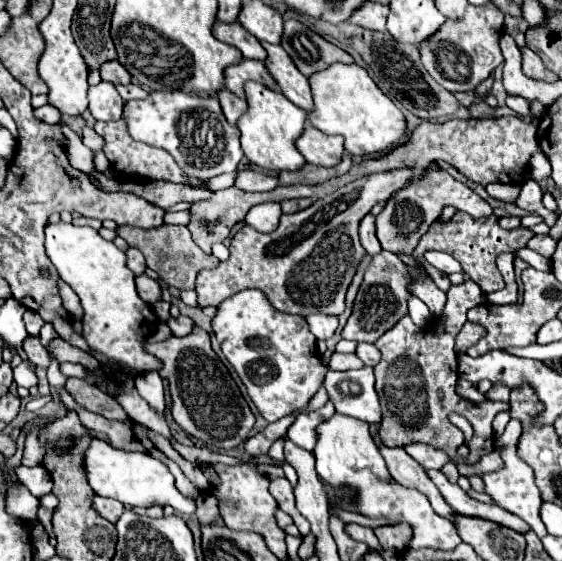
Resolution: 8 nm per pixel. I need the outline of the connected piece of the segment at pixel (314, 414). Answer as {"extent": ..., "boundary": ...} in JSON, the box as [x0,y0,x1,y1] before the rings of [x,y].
{"extent":[288,401,336,451],"boundary":[[[328,401],[322,409],[318,411],[310,411],[310,413],[302,413],[296,417],[296,421],[290,425],[288,429],[288,437],[302,449],[312,451],[314,443],[316,443],[316,425],[320,425],[322,421],[326,421],[328,417],[332,417],[336,413],[334,403]]]}

